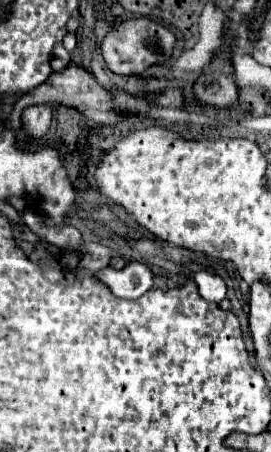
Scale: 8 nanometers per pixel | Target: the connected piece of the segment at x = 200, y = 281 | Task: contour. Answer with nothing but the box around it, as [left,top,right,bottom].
[194,271,226,303]

